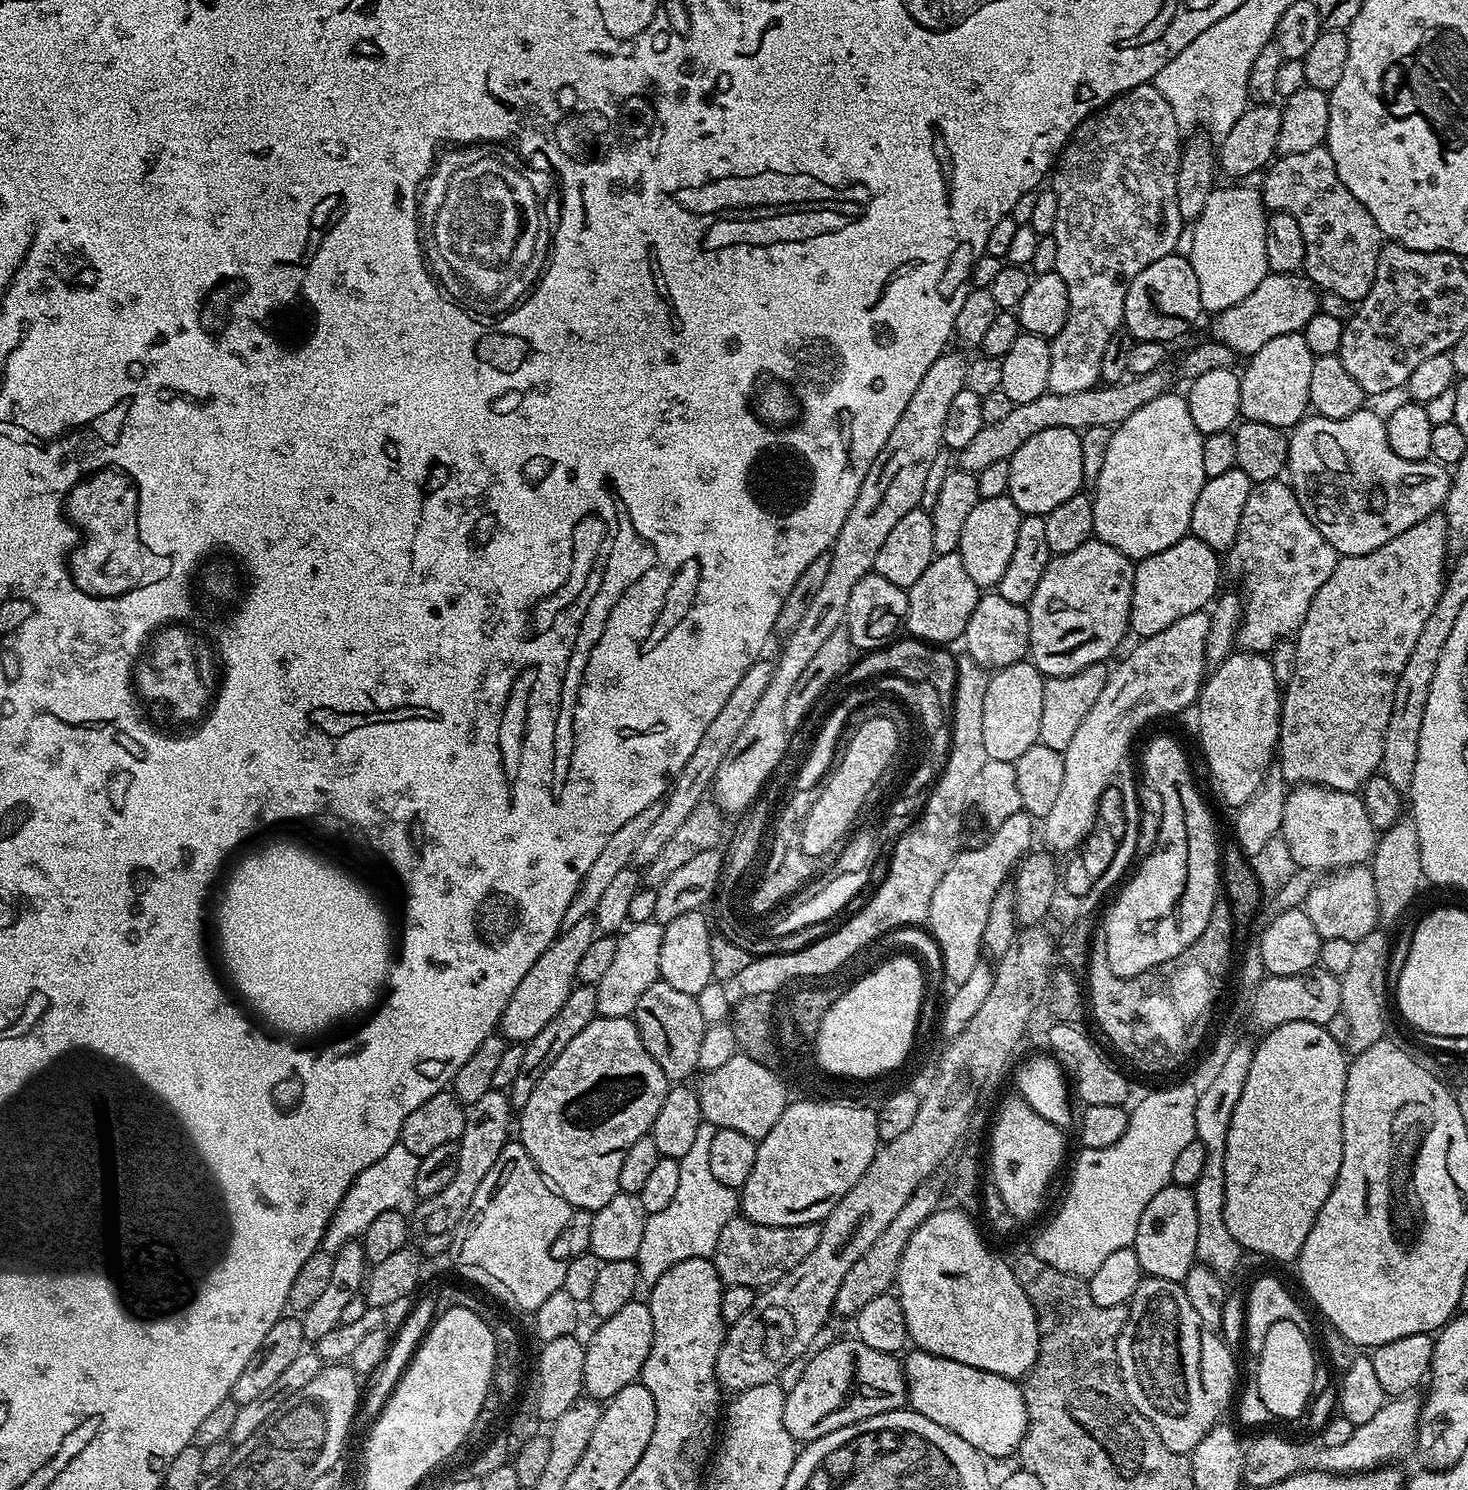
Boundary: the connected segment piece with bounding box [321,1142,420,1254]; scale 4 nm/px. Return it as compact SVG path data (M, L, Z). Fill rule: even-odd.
M396 1143L373 1166L368 1166L350 1186L350 1190L343 1196L338 1210L328 1223L327 1230L321 1240L321 1249L325 1252L336 1253L342 1245L359 1239L379 1214L386 1210L394 1210L405 1214L415 1209L418 1197L415 1192L416 1174L420 1158Z

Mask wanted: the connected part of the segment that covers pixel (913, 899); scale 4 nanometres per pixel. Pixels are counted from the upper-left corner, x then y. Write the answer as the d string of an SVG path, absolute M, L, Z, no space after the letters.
M964 654L956 662L956 697L952 699L951 711L956 717L950 720L950 747L947 749L947 759L935 783L927 793L923 811L908 825L907 830L897 838L897 842L890 848L891 860L888 866L888 877L880 884L875 885L870 902L858 910L858 914L848 916L834 934L826 938L818 938L810 946L785 956L762 956L754 958L750 966L743 970L738 979L738 985L745 997L764 996L768 993L779 993L785 987L787 979L793 973L826 972L835 968L845 957L852 952L864 952L871 947L880 936L894 933L897 929L920 926L927 921L930 914L930 898L934 898L934 890L938 890L938 882L942 882L942 874L954 862L957 852L961 851L960 835L964 832L964 811L970 808L970 793L974 778L978 778L978 770L986 766L986 741L982 734L982 702L986 702L986 686L988 685L989 669L984 668L970 655Z

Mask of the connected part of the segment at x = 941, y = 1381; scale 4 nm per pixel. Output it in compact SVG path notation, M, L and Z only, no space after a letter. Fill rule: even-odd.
M919 1350L910 1352L902 1363L908 1379L911 1411L930 1418L930 1422L938 1422L938 1426L946 1426L946 1430L958 1434L962 1442L970 1442L983 1457L1011 1457L1019 1449L1028 1429L1028 1415L1024 1390L1017 1381L966 1366L966 1362L954 1362Z

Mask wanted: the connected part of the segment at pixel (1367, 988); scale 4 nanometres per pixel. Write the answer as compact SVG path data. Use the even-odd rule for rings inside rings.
M1377 930L1366 934L1366 938L1357 940L1354 943L1354 954L1350 961L1350 970L1339 977L1340 981L1340 1011L1344 1013L1346 1022L1350 1022L1350 1038L1346 1048L1349 1053L1355 1054L1362 1050L1370 1050L1379 1040L1385 1039L1386 1032L1384 1027L1387 1026L1388 1020L1384 1015L1390 1008L1390 976L1388 980L1388 959L1392 956L1392 944L1388 941L1388 936L1383 930Z

